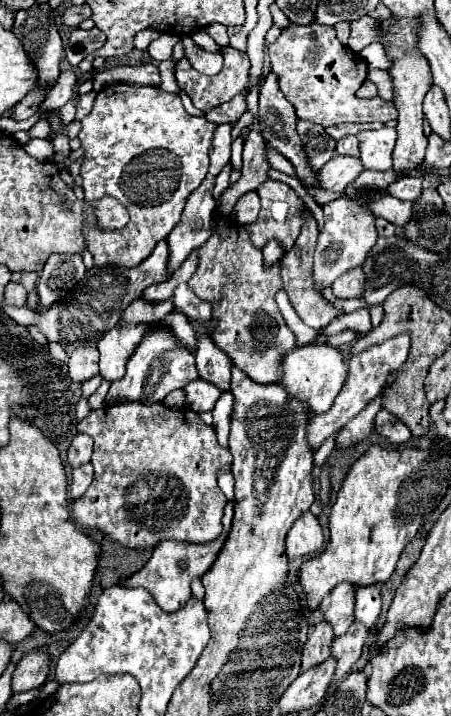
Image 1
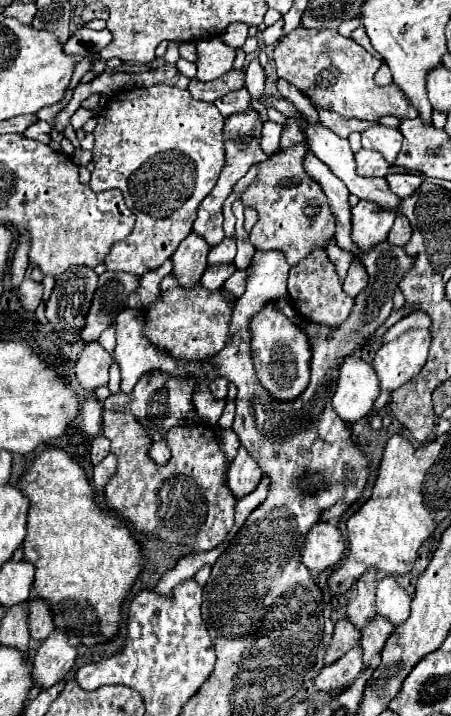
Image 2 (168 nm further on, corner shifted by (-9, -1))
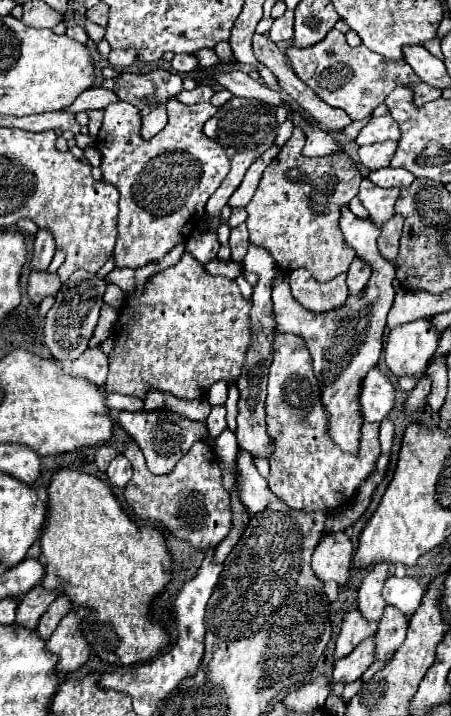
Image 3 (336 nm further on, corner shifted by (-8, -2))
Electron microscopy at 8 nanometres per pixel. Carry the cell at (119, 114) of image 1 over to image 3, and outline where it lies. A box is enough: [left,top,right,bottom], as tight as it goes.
[95,96,229,268]

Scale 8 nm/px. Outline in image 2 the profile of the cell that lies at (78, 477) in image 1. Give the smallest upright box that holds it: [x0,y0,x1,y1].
[94,453,116,493]

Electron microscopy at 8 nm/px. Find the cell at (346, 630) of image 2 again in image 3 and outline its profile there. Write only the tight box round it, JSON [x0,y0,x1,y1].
[335,610,377,660]

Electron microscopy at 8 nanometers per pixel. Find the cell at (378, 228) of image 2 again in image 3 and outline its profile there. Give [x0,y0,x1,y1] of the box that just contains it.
[359,178,399,226]

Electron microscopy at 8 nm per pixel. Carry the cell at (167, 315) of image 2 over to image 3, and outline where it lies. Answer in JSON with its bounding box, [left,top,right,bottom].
[105,252,251,400]

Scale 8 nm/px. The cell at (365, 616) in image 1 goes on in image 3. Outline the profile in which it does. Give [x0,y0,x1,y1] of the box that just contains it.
[383,576,425,616]

